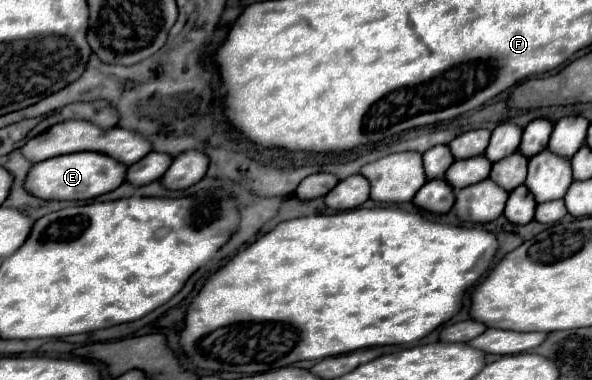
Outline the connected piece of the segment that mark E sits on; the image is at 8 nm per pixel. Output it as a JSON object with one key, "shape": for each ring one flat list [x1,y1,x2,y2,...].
{"shape":[[78,152,34,164,24,180,24,190,40,200,90,200,116,190,122,184,124,174,126,166,118,164,106,154]]}

